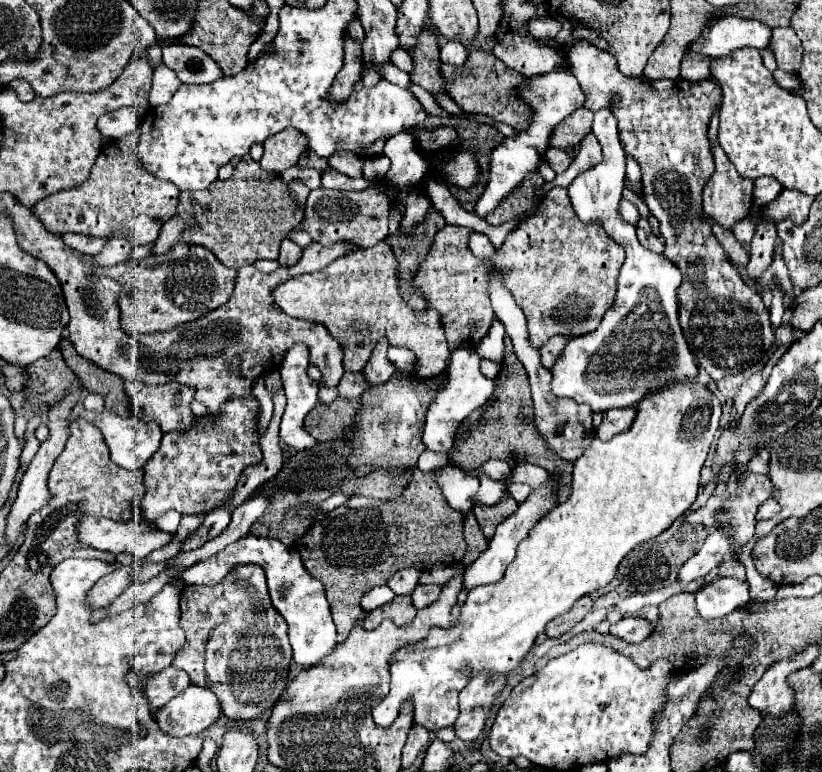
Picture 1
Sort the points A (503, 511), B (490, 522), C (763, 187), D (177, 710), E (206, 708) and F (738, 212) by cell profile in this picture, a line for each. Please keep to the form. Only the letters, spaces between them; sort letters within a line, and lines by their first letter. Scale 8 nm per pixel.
A B
C
D E
F

